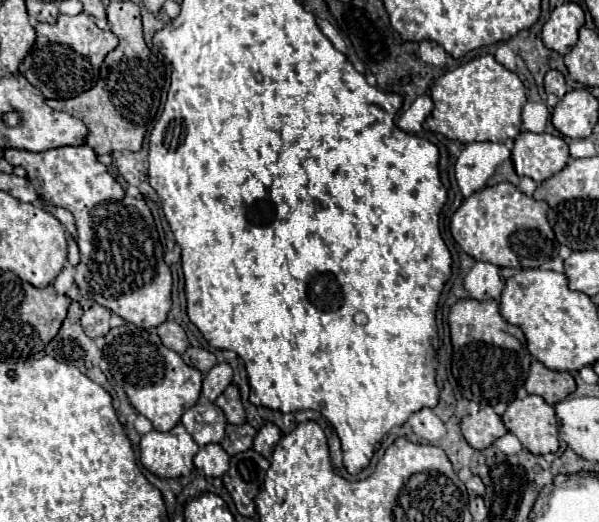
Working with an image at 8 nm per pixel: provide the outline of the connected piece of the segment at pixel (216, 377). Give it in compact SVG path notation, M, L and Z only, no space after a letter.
M217 363L203 379L203 391L201 395L207 401L215 401L217 395L221 395L221 391L225 391L225 387L231 383L233 379L233 369L229 367L229 363Z

